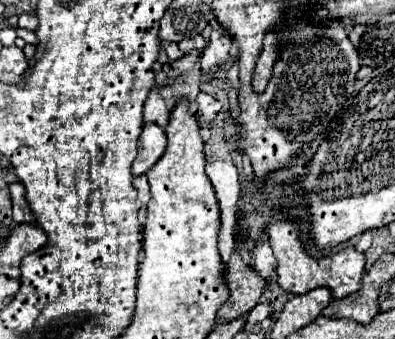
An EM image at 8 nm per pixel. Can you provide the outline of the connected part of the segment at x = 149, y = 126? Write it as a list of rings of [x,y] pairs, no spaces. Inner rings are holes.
[[[146,123],[138,139],[138,157],[132,163],[132,175],[144,175],[166,149],[166,135],[156,123]]]

